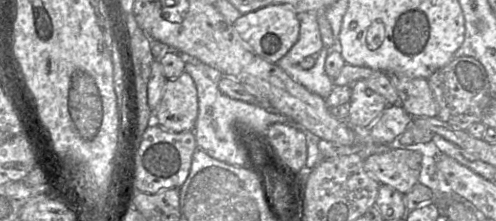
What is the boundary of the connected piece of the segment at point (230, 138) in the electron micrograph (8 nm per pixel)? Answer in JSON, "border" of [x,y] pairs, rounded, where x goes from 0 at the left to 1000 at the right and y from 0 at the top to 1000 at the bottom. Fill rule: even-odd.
{"border":[[[373,285],[371,326],[385,344],[397,407],[399,516],[387,584],[397,670],[435,724],[530,778],[554,769],[567,729],[536,611],[538,584],[552,557],[587,566],[635,647],[651,633],[552,489],[532,493],[452,430],[431,362],[397,294]]]}

